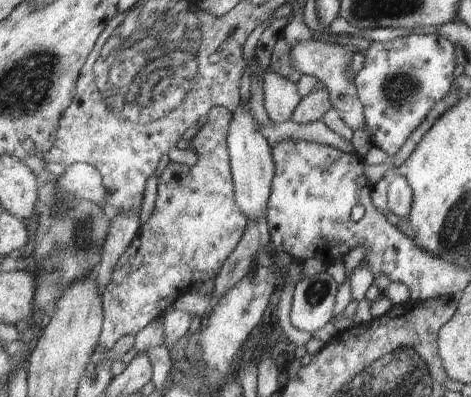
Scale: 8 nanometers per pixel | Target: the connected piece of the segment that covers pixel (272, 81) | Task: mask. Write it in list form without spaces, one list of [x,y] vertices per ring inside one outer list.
[[[267,67],[262,74],[262,103],[271,123],[290,120],[292,110],[299,102],[295,85]]]

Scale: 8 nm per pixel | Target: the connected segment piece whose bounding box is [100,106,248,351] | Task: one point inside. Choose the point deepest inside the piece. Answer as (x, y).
(195, 225)

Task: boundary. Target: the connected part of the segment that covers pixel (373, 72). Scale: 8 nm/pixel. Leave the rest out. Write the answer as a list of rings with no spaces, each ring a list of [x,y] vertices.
[[[437,33],[414,34],[390,41],[373,41],[364,51],[363,67],[354,75],[354,87],[362,104],[362,115],[370,130],[370,144],[379,147],[387,156],[393,156],[427,111],[449,90],[455,68],[454,46]]]

